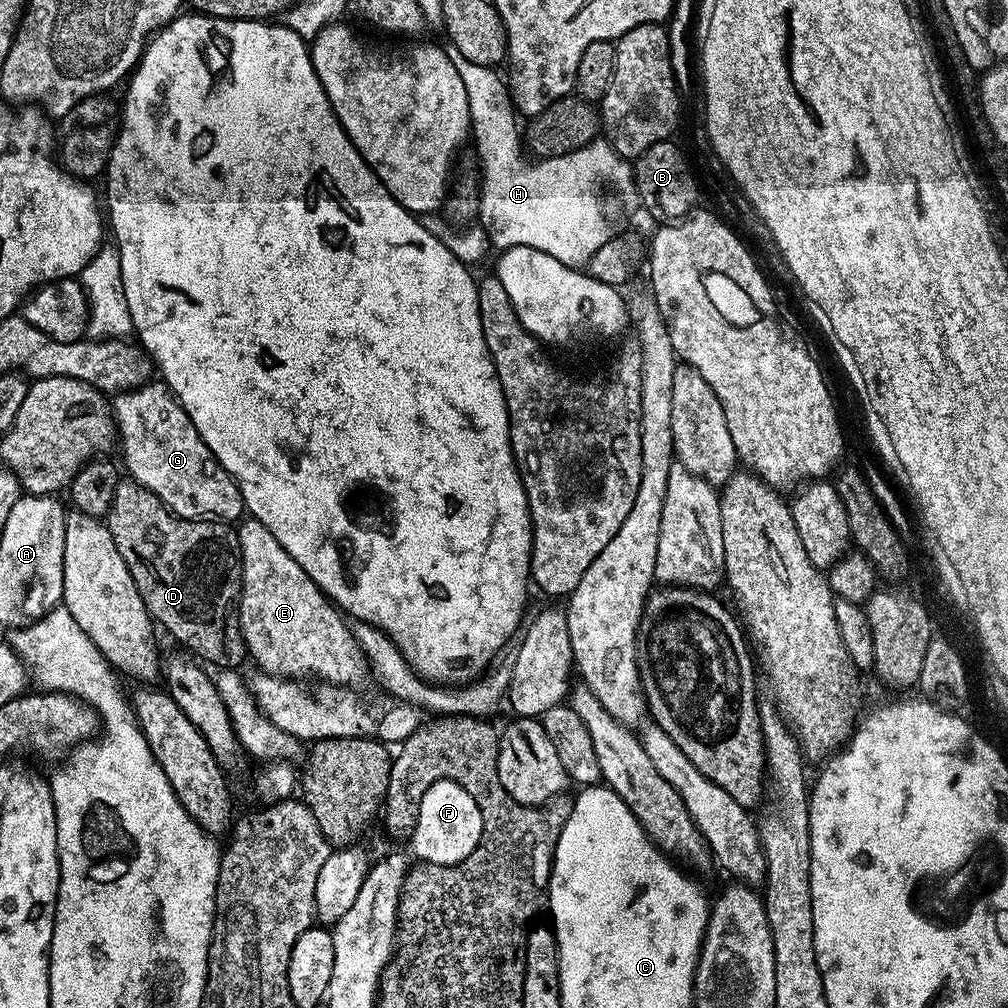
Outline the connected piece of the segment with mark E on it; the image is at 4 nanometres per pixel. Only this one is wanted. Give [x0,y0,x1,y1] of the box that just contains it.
[236,518,369,686]

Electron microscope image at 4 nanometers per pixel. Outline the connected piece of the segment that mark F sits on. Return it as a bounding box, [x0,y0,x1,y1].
[410,780,483,864]

